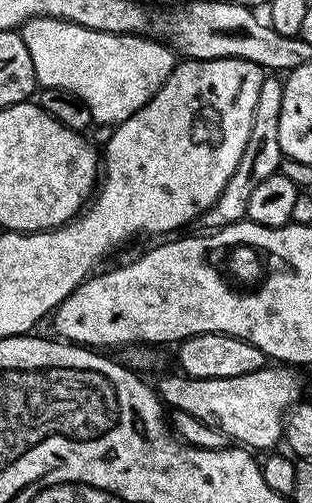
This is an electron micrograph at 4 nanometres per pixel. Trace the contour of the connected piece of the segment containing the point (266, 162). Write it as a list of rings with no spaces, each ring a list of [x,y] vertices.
[[[264,76],[261,87],[255,90],[255,106],[253,107],[253,127],[247,131],[245,151],[239,153],[239,166],[231,170],[229,183],[215,198],[212,209],[202,210],[202,228],[207,231],[223,229],[226,225],[236,225],[247,216],[249,195],[257,188],[257,183],[269,179],[269,175],[280,172],[285,158],[281,151],[281,143],[277,139],[277,123],[281,123],[281,95],[283,94],[283,81],[278,76]]]

